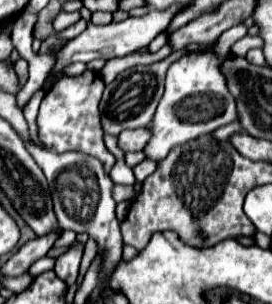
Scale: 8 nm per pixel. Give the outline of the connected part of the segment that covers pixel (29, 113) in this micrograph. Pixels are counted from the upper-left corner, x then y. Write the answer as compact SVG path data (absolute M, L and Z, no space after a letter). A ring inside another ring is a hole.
M43 89L37 91L35 95L29 100L25 109L23 110L23 115L28 123L29 133L31 138L39 145L39 147L43 147L43 141L39 139L38 136L38 127L36 123L36 118L39 110L39 106L41 104L42 99L45 96L45 91Z

